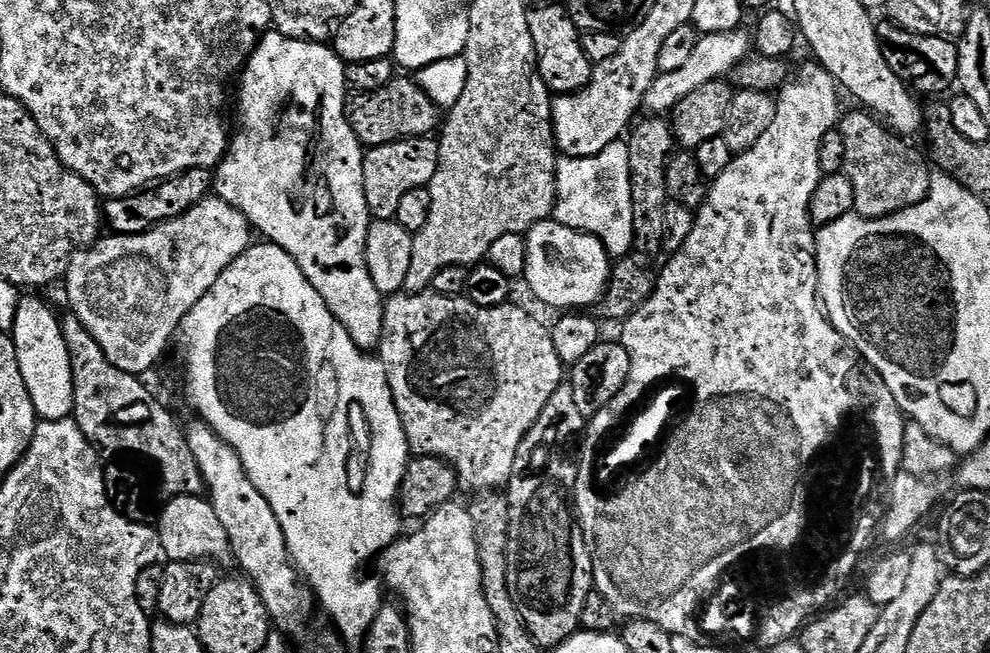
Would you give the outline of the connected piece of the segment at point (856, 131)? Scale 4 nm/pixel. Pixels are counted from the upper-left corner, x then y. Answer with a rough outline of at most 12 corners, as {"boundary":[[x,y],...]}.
{"boundary":[[845,111],[842,172],[877,220],[928,197],[934,172],[875,115]]}

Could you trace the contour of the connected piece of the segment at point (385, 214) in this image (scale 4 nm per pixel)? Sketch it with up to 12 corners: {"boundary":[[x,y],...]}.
{"boundary":[[436,138],[367,149],[364,193],[377,220],[395,220],[402,198],[431,184]]}

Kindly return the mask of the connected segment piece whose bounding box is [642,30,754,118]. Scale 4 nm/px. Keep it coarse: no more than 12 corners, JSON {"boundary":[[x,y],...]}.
{"boundary":[[744,30],[701,35],[686,66],[657,75],[643,111],[667,117],[753,48]]}

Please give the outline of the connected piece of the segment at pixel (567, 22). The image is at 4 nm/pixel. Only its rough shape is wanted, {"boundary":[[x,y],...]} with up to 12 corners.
{"boundary":[[563,3],[533,7],[542,82],[556,96],[592,80],[582,33]]}

